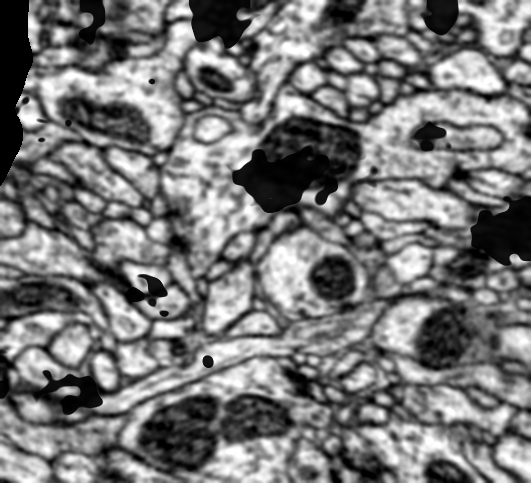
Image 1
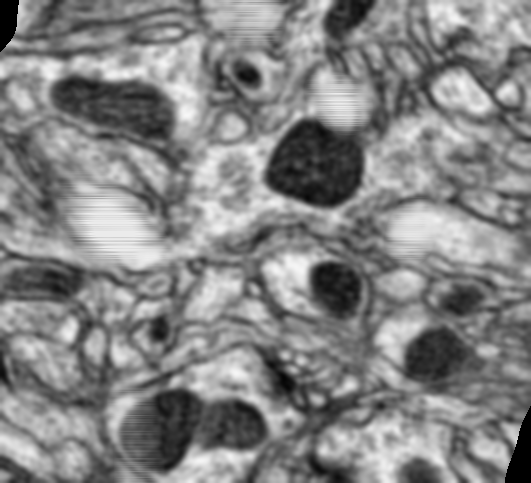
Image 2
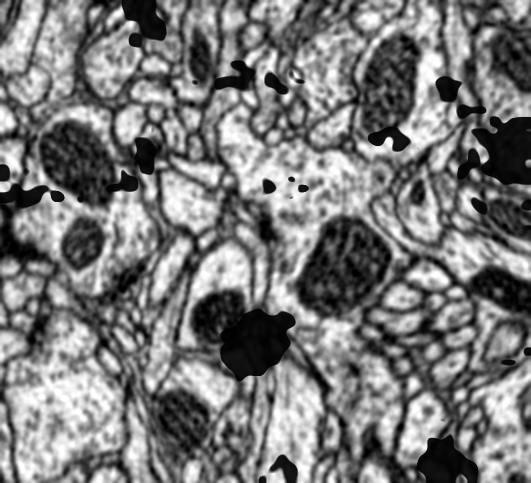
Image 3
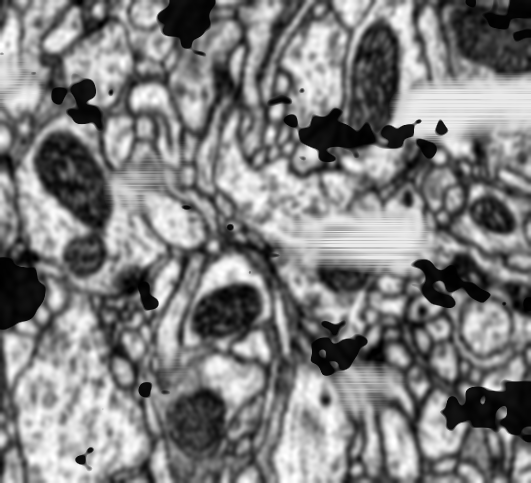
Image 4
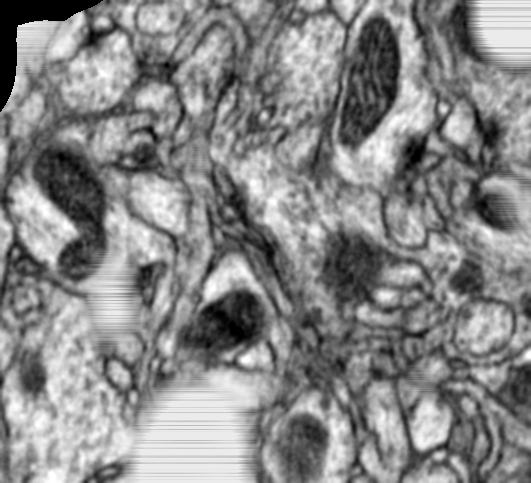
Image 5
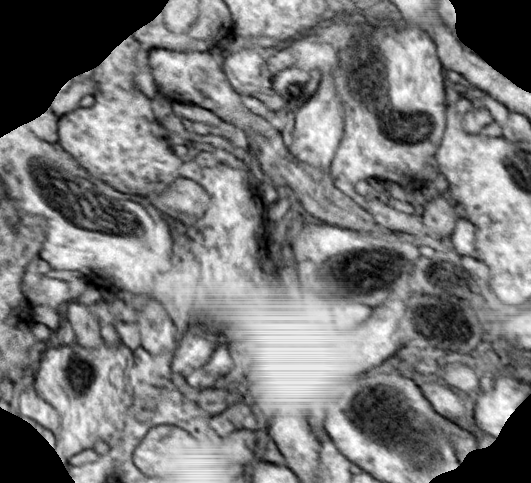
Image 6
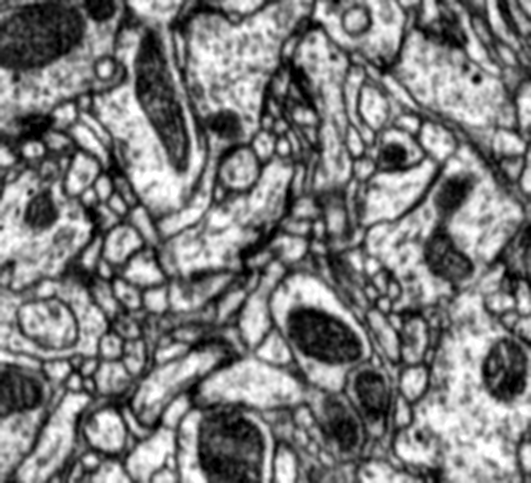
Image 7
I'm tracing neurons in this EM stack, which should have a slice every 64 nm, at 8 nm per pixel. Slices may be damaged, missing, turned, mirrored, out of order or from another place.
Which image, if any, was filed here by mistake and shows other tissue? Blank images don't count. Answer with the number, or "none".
none

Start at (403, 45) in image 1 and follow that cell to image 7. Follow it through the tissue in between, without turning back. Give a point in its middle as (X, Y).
(111, 379)

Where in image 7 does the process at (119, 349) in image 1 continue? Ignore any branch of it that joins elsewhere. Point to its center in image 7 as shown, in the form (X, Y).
(435, 140)

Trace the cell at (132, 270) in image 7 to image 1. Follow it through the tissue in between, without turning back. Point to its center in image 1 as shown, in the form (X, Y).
(307, 77)

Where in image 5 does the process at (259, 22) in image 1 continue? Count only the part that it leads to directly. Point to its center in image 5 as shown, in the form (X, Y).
(461, 191)

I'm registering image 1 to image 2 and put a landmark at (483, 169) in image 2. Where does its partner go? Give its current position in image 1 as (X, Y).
(484, 148)

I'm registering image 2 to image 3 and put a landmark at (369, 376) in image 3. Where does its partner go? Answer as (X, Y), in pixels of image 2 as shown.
(414, 147)

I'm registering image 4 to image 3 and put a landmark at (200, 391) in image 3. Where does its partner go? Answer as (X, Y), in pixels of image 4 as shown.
(215, 390)

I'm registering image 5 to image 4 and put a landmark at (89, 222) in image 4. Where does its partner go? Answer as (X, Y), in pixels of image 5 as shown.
(85, 222)

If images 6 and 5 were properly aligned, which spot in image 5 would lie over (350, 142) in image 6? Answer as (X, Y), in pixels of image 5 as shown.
(135, 229)

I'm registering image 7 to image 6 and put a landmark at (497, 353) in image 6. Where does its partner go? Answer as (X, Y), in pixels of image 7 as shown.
(355, 482)

